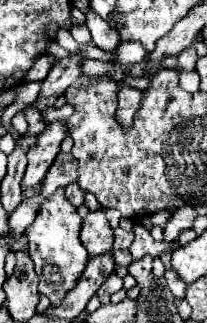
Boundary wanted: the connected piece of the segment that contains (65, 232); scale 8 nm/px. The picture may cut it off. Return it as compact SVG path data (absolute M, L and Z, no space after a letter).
M59 187L55 193L43 199L35 221L27 227L29 237L29 257L35 263L35 273L39 275L39 291L51 299L51 305L59 305L65 293L77 283L79 275L87 267L89 253L79 239L81 217L77 207L69 203L65 197L65 187Z

